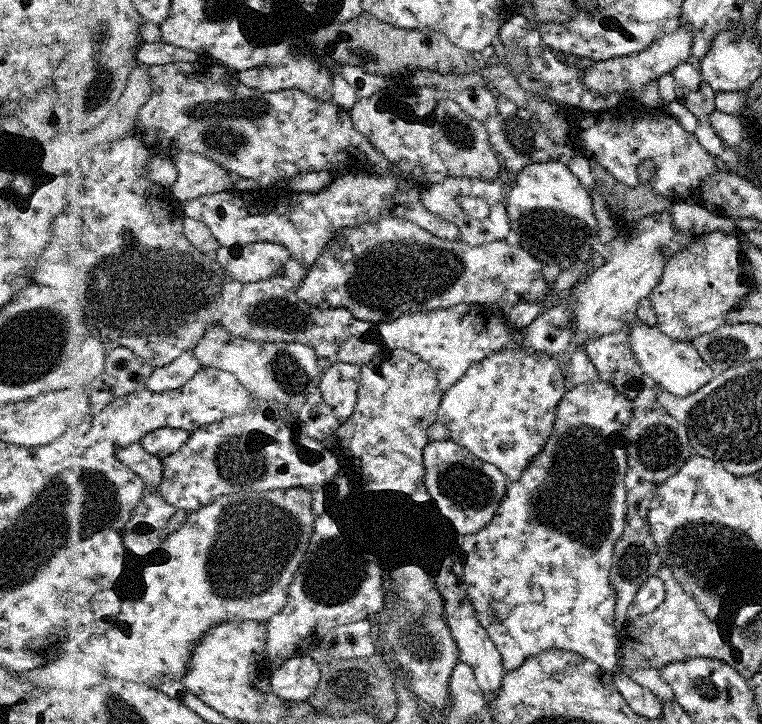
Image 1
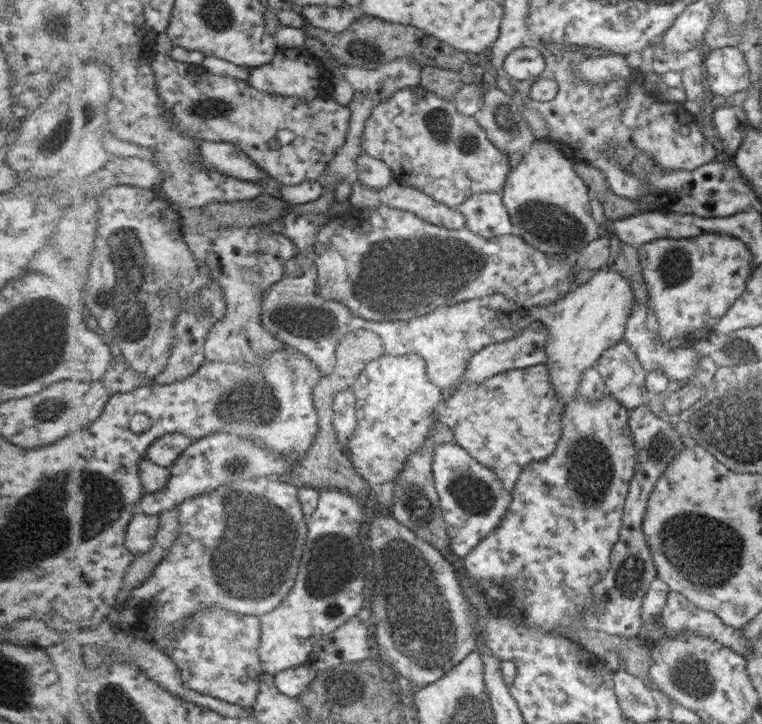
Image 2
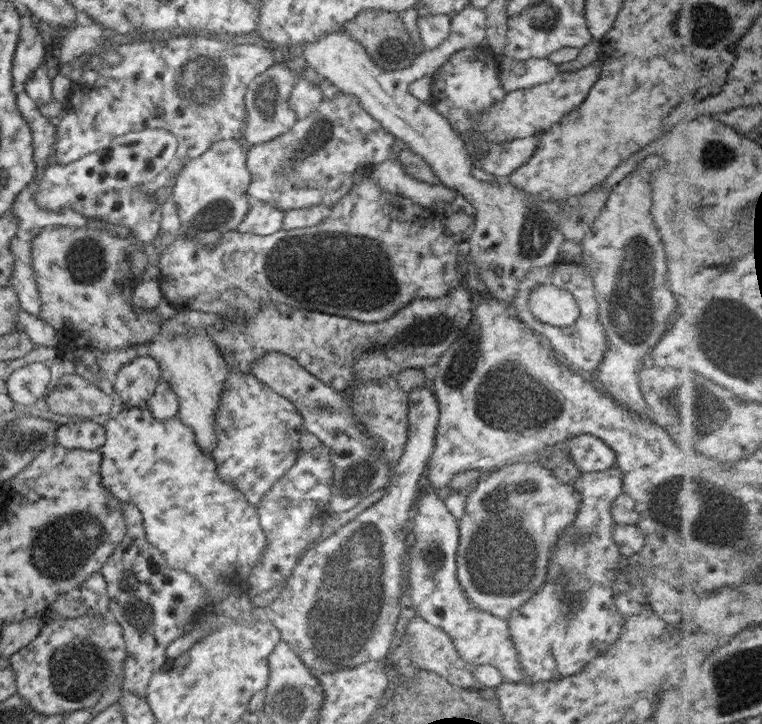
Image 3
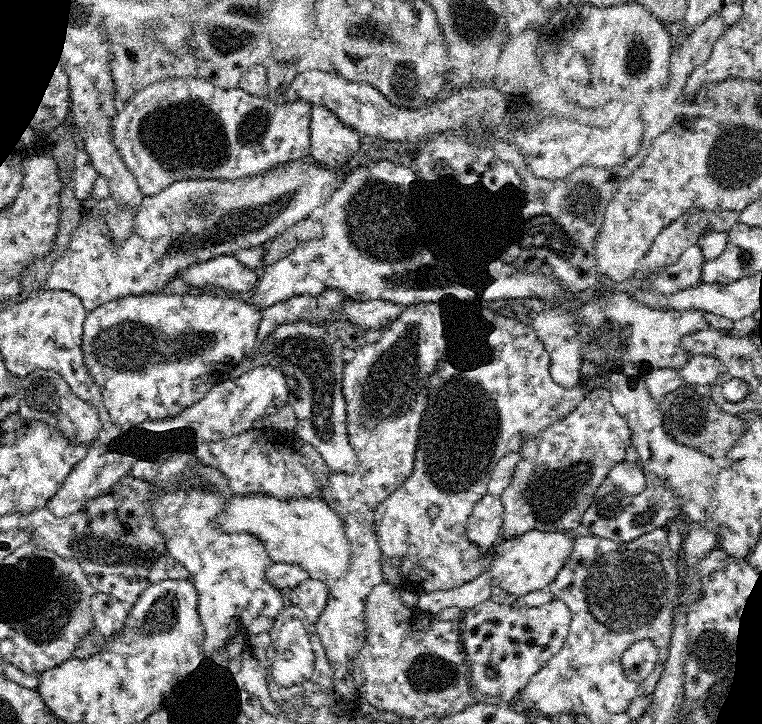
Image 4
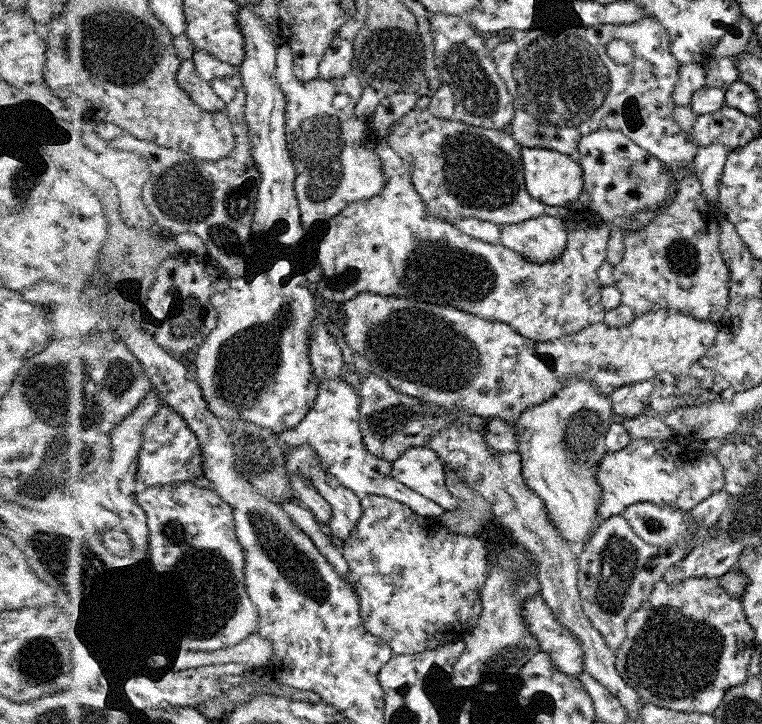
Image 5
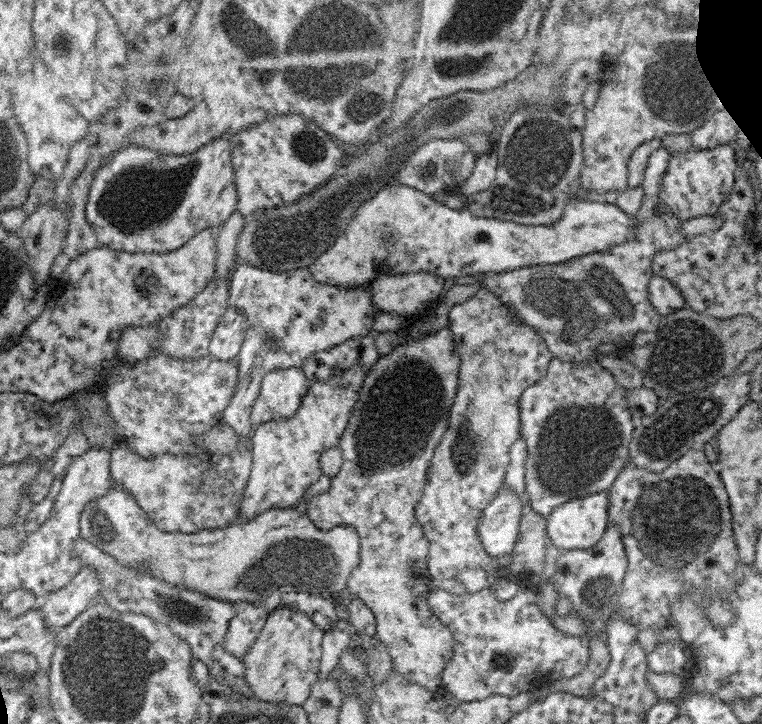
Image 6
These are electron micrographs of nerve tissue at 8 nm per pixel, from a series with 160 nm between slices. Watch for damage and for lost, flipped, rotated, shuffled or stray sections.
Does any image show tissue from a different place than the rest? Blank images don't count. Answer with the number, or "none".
none

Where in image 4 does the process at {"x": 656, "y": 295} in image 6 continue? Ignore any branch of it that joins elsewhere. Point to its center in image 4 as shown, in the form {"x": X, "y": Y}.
{"x": 705, "y": 371}

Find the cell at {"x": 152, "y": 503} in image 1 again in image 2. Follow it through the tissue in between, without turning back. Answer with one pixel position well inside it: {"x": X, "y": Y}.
{"x": 142, "y": 535}

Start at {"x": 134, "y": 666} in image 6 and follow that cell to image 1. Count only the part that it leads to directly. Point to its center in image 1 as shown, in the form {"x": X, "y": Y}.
{"x": 720, "y": 700}

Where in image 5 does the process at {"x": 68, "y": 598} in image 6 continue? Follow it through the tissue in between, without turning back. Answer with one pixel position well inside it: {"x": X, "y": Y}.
{"x": 566, "y": 651}

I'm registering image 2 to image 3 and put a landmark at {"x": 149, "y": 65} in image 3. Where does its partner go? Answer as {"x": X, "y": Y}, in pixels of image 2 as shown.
{"x": 612, "y": 65}

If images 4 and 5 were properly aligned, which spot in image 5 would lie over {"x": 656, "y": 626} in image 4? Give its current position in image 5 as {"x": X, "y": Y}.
{"x": 590, "y": 43}

